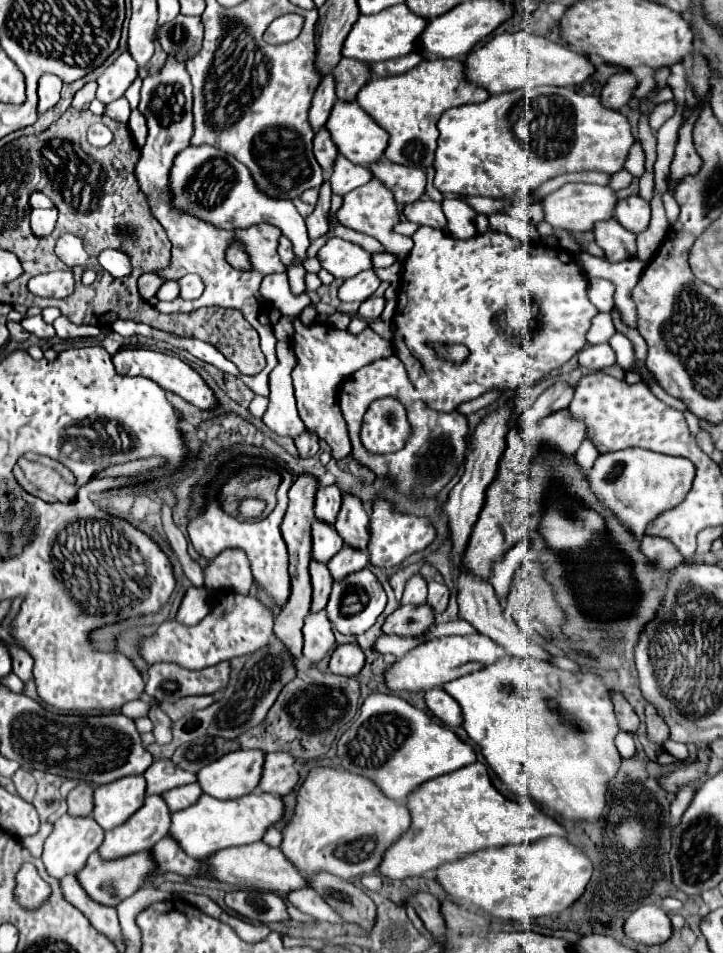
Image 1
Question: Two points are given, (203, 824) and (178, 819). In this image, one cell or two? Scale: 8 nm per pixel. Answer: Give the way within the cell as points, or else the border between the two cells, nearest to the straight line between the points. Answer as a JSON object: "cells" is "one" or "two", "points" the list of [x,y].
{"cells":"one","points":[[190,819]]}

